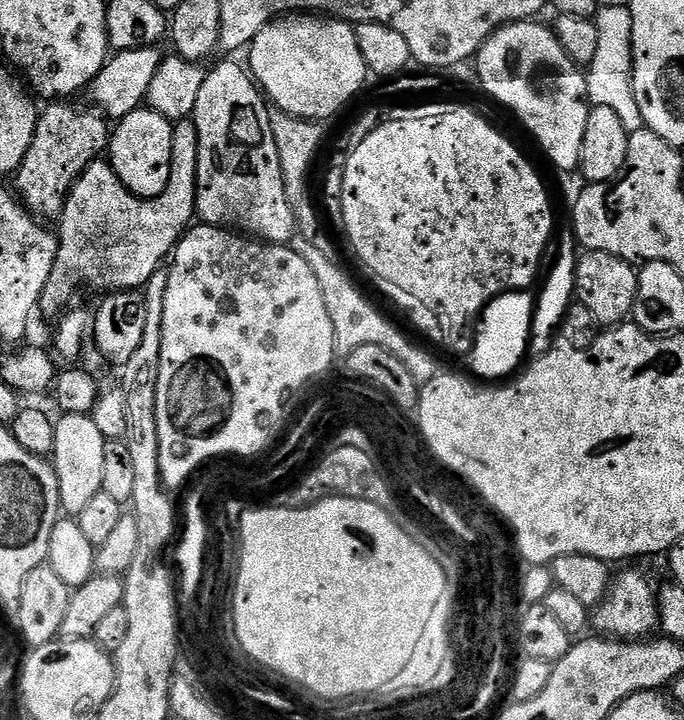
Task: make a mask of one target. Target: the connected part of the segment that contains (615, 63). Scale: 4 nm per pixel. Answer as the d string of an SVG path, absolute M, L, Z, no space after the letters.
M622 6L601 7L594 19L598 30L598 50L594 54L594 62L586 68L588 100L595 106L607 106L608 109L614 110L614 114L618 114L618 118L622 121L622 126L626 126L626 130L631 134L644 127L642 110L638 108L632 85L632 10L631 7Z

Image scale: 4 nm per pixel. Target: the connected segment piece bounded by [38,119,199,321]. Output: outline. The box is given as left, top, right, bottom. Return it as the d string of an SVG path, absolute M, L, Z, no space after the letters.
M191 119L181 120L172 129L172 169L170 182L162 195L152 200L141 199L136 204L124 204L125 193L116 192L118 181L115 172L96 172L95 167L87 168L68 191L64 209L58 217L60 245L54 266L50 270L50 282L40 295L39 315L55 321L73 303L72 295L85 284L97 288L100 294L131 292L143 289L158 269L165 267L181 236L188 231L196 213L196 188L199 182L199 134Z

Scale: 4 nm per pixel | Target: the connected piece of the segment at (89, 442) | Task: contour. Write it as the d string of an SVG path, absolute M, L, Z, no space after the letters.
M61 415L59 419L55 421L54 450L50 463L58 478L61 509L69 517L78 518L82 510L93 500L94 494L102 492L106 441L102 430L98 430L98 426L92 421L91 415Z

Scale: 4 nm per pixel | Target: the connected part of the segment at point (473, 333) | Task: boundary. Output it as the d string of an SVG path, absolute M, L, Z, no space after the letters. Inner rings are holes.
M522 286L517 288L500 288L492 296L487 296L480 303L476 316L464 324L464 332L460 339L467 342L470 366L477 377L486 378L511 377L520 367L521 360L527 355L530 346L535 297L525 291ZM480 375L480 376L479 376Z

